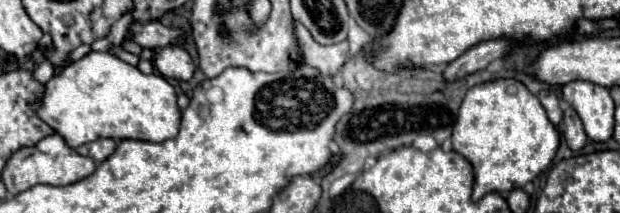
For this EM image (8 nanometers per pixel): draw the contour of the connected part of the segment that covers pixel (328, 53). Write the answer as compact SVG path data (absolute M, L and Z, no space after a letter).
M295 22L295 38L303 56L303 62L317 68L323 76L335 76L341 66L349 60L349 44L333 44L333 46L321 46L317 44L307 28L299 22Z

